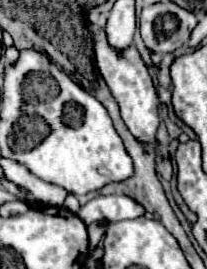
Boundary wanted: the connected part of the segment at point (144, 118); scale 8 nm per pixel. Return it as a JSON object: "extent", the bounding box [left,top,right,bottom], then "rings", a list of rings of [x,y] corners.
{"extent":[94,32,160,144],"rings":[[[104,32],[96,38],[94,42],[94,52],[96,52],[96,64],[98,70],[102,74],[102,78],[106,80],[112,96],[116,98],[118,106],[120,106],[120,114],[124,124],[128,126],[130,134],[142,142],[142,144],[152,144],[156,138],[156,130],[160,126],[160,118],[158,118],[158,96],[156,96],[156,88],[152,82],[152,76],[148,74],[142,56],[138,54],[138,50],[132,46],[128,48],[128,52],[124,52],[124,56],[116,56],[116,52],[112,52],[112,48],[108,48],[106,36]]]}

